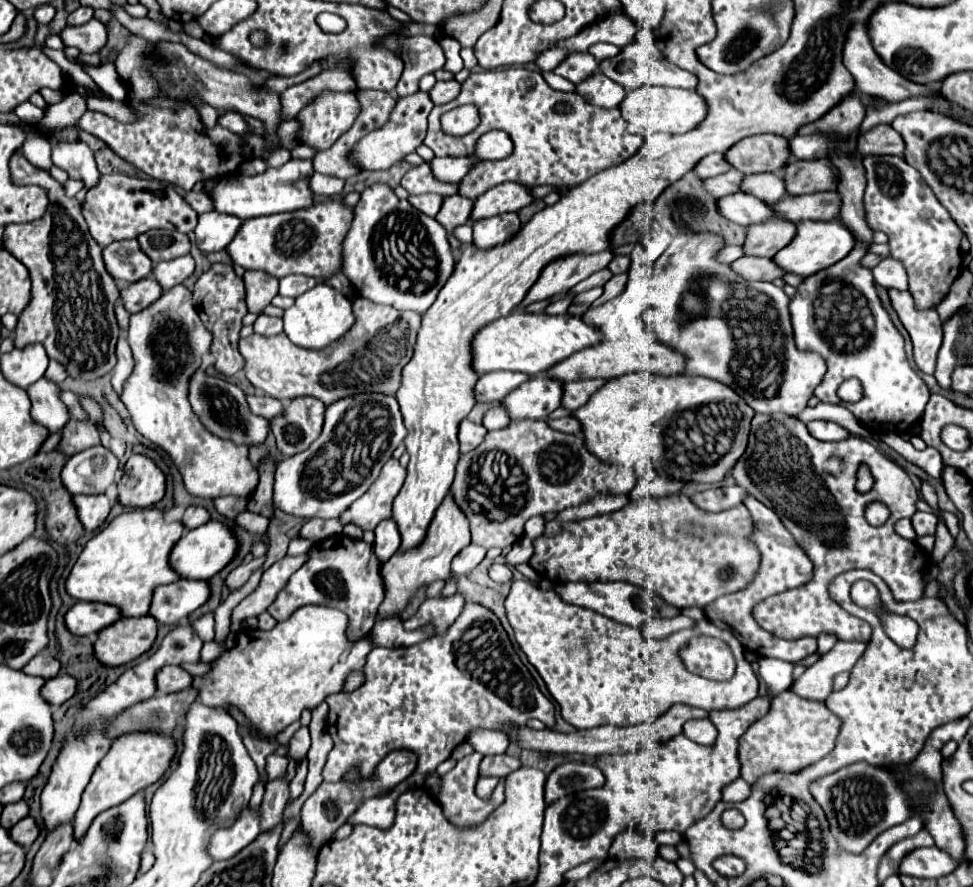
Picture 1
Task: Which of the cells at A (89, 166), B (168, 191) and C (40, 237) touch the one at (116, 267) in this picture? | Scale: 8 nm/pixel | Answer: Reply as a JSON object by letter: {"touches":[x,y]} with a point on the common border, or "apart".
{"A":"apart","B":{"touches":[119,239]},"C":{"touches":[105,266]}}

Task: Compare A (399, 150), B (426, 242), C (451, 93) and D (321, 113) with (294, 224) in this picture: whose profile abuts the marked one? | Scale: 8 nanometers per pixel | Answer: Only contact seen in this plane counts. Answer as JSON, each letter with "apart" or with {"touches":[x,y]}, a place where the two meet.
{"A":"apart","B":{"touches":[344,238]},"C":"apart","D":"apart"}

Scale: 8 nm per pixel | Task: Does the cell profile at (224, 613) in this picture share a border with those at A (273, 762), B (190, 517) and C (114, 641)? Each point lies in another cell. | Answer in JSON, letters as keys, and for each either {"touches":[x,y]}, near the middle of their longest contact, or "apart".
{"A":"apart","B":"apart","C":"apart"}

